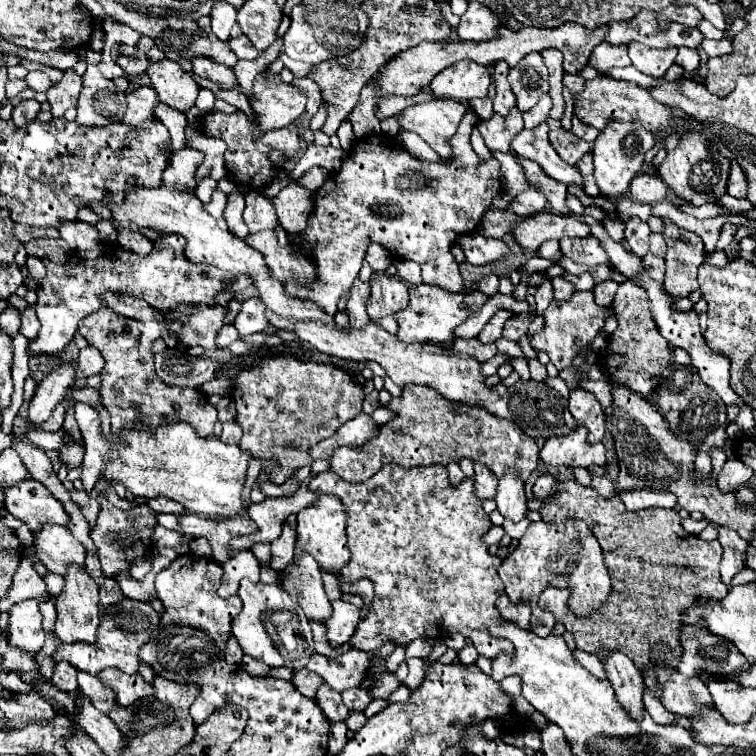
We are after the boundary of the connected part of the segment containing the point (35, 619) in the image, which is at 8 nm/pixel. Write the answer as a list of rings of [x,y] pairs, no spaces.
[[[26,599],[10,609],[10,647],[26,653],[38,653],[44,647],[46,633],[42,629],[42,613],[36,599]]]

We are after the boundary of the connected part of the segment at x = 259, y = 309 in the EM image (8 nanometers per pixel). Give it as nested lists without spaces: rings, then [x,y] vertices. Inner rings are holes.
[[[250,297],[248,301],[244,301],[242,311],[234,319],[234,327],[238,329],[238,333],[250,335],[250,333],[262,331],[264,325],[268,323],[264,311],[266,311],[266,305],[258,297]]]

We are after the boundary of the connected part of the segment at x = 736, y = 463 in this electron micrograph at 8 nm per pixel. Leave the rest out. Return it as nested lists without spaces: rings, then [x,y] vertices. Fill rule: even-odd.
[[[730,459],[724,463],[720,475],[718,475],[718,489],[722,493],[734,493],[742,483],[748,483],[754,471],[742,463],[740,459]]]

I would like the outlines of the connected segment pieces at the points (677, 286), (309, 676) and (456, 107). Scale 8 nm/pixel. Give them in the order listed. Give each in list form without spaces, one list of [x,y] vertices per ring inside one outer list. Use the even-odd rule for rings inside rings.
[[[664,219],[664,225],[668,243],[664,289],[674,297],[688,297],[692,291],[698,289],[696,273],[702,265],[704,243],[698,235],[678,229],[668,219]],[[676,241],[690,241],[690,245],[676,245]]]
[[[302,667],[302,669],[294,671],[292,683],[294,683],[294,687],[296,687],[298,691],[302,691],[308,699],[314,699],[314,697],[316,697],[316,691],[318,691],[318,687],[324,683],[324,679],[322,679],[320,675],[314,675],[314,673],[308,671],[306,667]]]
[[[434,99],[398,113],[400,129],[418,133],[440,157],[452,157],[450,139],[466,115],[466,105],[452,99]]]

